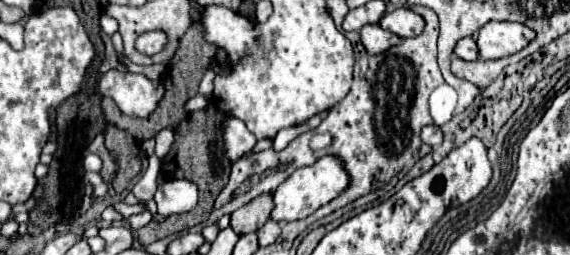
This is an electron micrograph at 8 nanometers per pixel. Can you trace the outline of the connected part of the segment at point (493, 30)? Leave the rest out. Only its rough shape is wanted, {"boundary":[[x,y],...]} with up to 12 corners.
{"boundary":[[487,22],[475,36],[479,58],[523,50],[535,32],[519,22]]}

